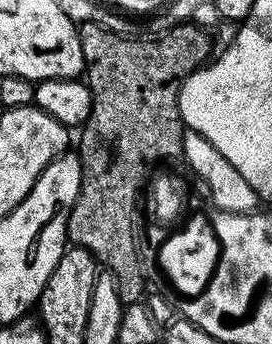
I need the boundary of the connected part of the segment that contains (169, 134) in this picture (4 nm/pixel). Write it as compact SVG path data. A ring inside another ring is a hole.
M90 21L80 22L79 32L85 60L83 77L91 91L93 102L91 115L80 130L81 190L69 213L67 237L76 248L92 253L106 270L113 273L120 302L126 307L133 302L140 302L143 297L141 261L133 246L133 212L139 209L143 186L158 168L156 165L168 157L182 156L181 141L187 130L179 111L179 91L185 80L210 60L214 52L213 41L197 23L176 25L170 33L144 39L145 41L136 41L133 35L113 33Z

